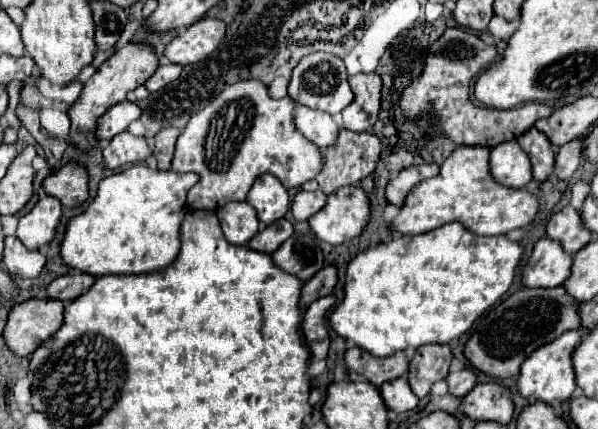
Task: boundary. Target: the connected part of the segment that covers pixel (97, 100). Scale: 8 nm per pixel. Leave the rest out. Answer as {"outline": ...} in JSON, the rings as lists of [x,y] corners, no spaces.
{"outline":[[[128,42],[124,46],[120,46],[110,58],[108,62],[104,62],[96,74],[84,84],[80,98],[72,104],[72,108],[68,110],[68,116],[72,120],[70,126],[70,140],[78,146],[78,148],[92,148],[96,144],[94,138],[94,128],[96,128],[96,120],[100,118],[100,114],[104,114],[110,106],[126,100],[126,94],[130,90],[134,90],[136,86],[144,84],[152,72],[156,72],[156,68],[160,66],[156,50],[150,42]]]}

